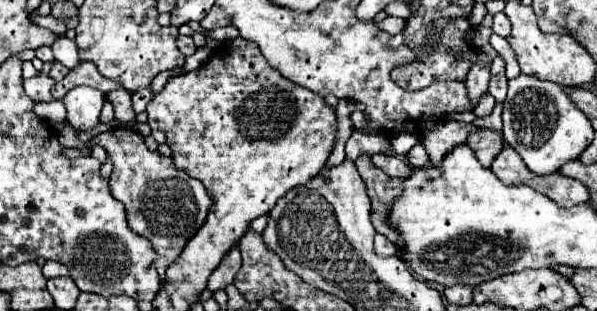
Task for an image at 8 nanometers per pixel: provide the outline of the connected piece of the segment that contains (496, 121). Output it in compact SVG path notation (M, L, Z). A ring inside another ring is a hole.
M496 103L494 111L492 111L492 115L488 115L488 117L476 118L475 121L473 121L473 124L478 128L494 129L494 131L502 133L502 117L500 117L502 109L503 104Z

